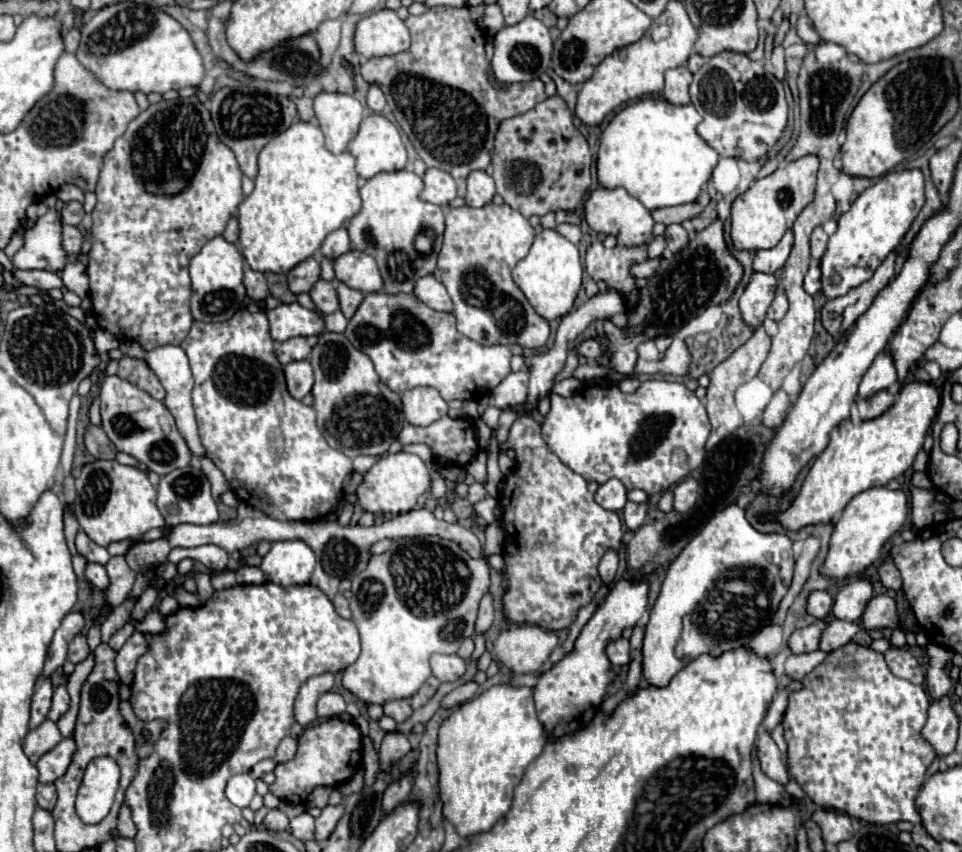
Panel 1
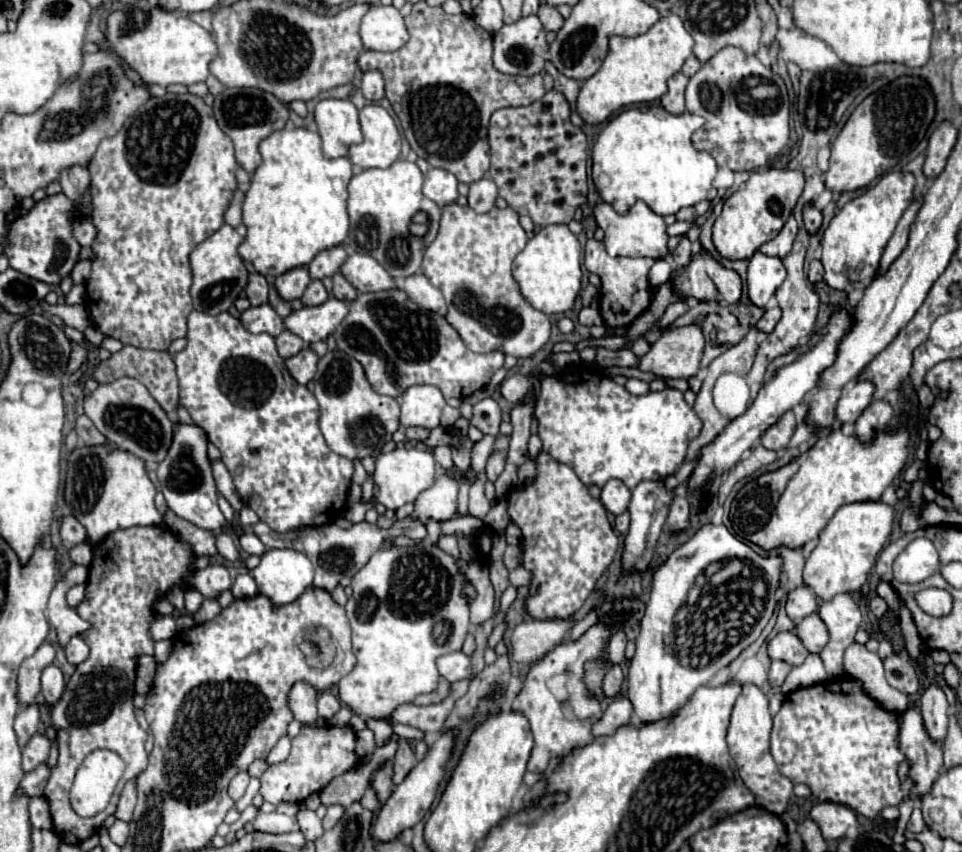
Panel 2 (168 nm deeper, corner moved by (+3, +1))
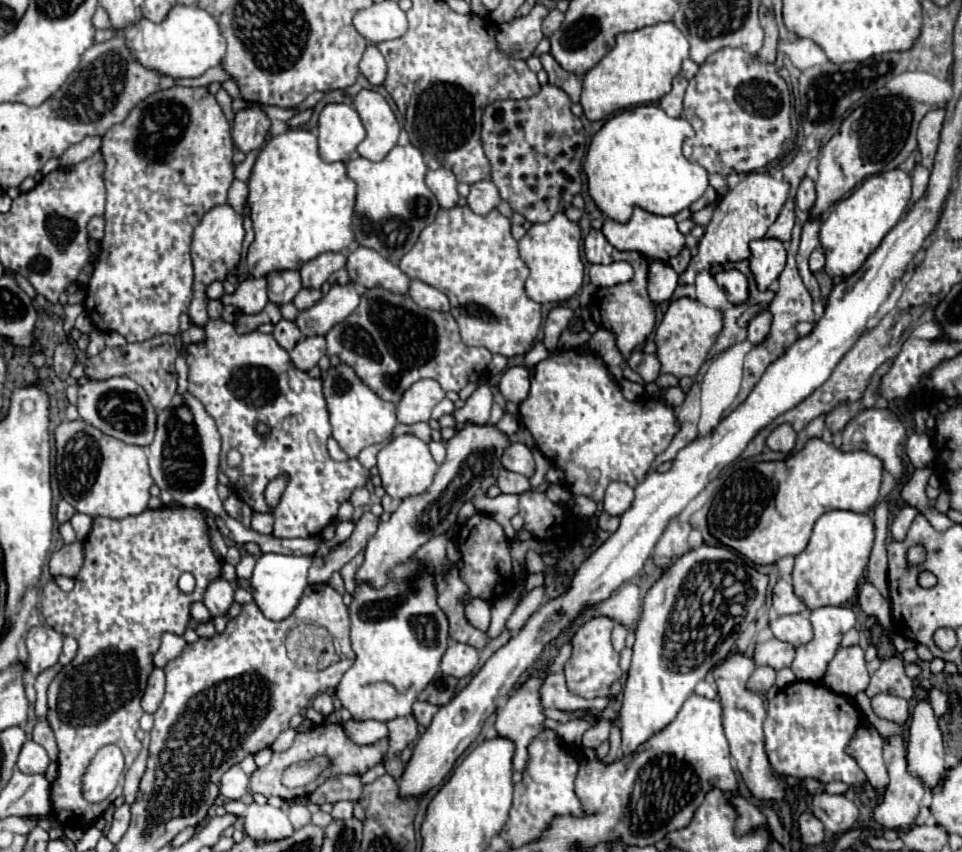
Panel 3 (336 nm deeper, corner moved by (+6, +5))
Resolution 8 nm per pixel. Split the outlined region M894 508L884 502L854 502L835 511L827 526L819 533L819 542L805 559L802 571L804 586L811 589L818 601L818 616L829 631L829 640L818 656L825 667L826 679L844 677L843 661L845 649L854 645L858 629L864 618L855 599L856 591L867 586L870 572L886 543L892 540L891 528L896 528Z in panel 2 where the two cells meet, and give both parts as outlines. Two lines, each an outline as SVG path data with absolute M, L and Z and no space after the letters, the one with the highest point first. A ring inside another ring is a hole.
M869 501L869 502L854 502L854 504L845 504L835 511L827 526L819 533L819 542L814 550L805 559L805 565L802 571L804 586L811 589L820 602L829 602L837 594L852 593L856 594L855 590L859 590L861 586L865 588L870 572L876 565L876 560L883 550L886 543L892 540L891 528L896 528L894 508L884 502Z
M852 593L837 594L829 602L821 602L818 616L829 631L829 640L818 656L825 667L826 679L844 677L843 661L845 649L854 645L858 629L864 618L859 611L858 602Z

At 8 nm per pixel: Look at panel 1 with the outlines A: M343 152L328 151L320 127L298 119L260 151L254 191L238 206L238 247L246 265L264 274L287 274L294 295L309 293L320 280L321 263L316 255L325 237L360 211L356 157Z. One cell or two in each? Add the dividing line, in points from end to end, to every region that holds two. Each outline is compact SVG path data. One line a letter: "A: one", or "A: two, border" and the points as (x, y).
A: two, border (315, 256), (310, 256), (298, 262), (286, 273)

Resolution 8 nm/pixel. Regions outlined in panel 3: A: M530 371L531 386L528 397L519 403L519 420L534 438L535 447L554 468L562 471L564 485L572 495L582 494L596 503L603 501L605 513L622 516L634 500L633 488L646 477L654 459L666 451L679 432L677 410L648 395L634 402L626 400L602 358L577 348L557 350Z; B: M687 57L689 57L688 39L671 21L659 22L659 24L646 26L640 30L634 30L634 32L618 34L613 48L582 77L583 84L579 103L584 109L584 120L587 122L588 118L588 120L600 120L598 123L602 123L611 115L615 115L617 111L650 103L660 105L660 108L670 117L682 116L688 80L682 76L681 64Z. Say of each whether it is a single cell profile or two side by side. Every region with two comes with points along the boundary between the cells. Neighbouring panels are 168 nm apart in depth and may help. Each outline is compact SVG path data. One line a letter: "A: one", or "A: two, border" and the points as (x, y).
A: two, border (632, 488), (623, 481), (615, 480), (605, 489), (603, 500)
B: two, border (680, 73), (671, 80), (669, 92), (658, 103)

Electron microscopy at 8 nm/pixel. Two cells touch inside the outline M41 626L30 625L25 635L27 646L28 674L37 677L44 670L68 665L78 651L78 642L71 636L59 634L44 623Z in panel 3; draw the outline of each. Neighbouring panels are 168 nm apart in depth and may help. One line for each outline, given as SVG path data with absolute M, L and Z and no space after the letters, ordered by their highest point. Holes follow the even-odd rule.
M44 623L40 624L41 626L34 626L34 628L32 628L33 624L30 625L25 635L28 674L34 678L48 668L58 668L65 637L52 627Z
M65 636L63 639L62 654L59 659L59 666L68 665L74 659L78 651L78 642L71 636Z

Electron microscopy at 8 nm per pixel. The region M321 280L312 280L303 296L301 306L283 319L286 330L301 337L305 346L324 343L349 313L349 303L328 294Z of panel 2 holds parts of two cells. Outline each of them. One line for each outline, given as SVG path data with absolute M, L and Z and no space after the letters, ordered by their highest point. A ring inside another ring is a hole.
M312 280L309 285L307 285L307 289L303 296L300 298L301 306L319 306L319 304L324 304L326 300L331 296L328 294L326 287L323 286L321 280Z
M330 296L319 306L299 306L283 319L286 330L301 337L305 346L319 345L311 342L324 343L335 328L341 324L349 313L349 303Z

